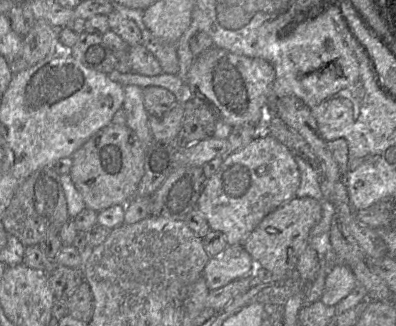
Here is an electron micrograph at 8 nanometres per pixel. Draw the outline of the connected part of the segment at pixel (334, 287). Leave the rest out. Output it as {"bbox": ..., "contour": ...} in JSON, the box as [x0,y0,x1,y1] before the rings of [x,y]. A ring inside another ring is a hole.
{"bbox":[320,263,358,306],"contour":[[[338,263],[326,277],[320,301],[328,306],[336,306],[358,285],[358,280],[351,268],[345,263]]]}

